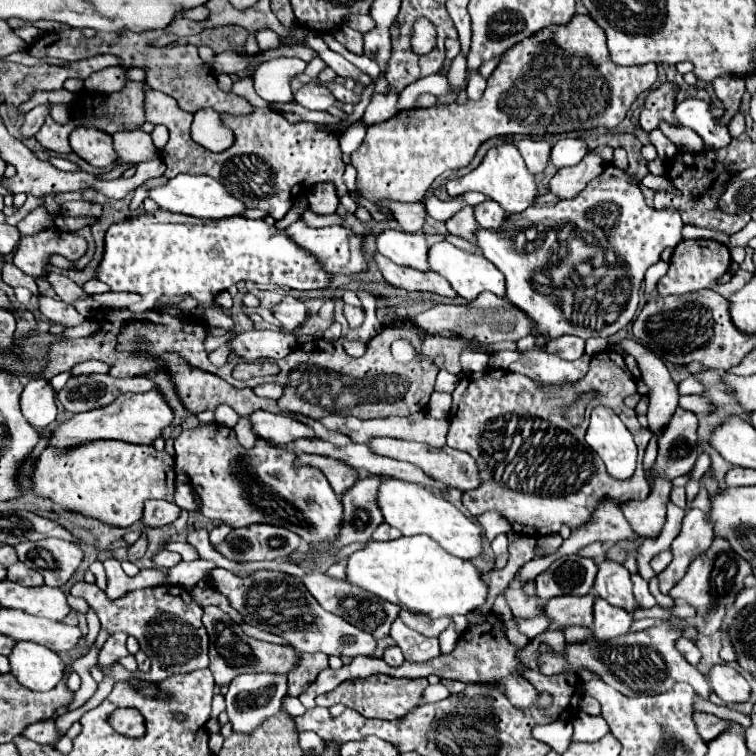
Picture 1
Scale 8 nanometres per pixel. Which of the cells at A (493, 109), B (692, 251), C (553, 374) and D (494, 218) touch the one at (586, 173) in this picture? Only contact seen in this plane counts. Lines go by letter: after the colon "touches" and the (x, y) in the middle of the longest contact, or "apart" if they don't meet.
A: apart
B: apart
C: touches (587, 184)
D: apart

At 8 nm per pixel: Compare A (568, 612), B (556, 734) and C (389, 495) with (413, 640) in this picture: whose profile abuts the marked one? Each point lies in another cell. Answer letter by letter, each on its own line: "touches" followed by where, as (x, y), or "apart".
A: apart
B: apart
C: apart

